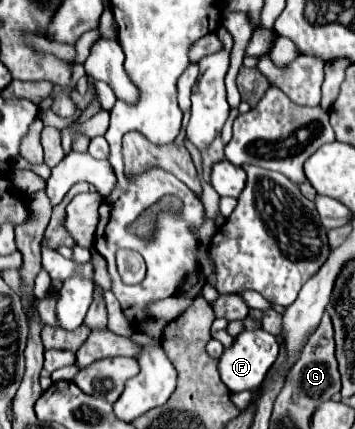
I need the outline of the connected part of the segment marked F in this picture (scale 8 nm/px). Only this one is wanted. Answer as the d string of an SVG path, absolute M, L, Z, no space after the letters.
M245 330L235 338L231 348L223 350L219 364L217 364L217 370L219 370L223 384L231 392L241 392L241 390L253 392L265 380L265 374L273 366L273 362L277 360L277 354L279 354L279 344L277 344L273 334L269 334L265 330Z

